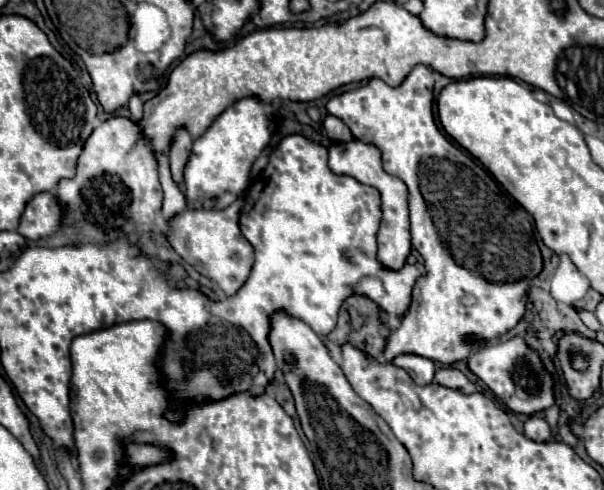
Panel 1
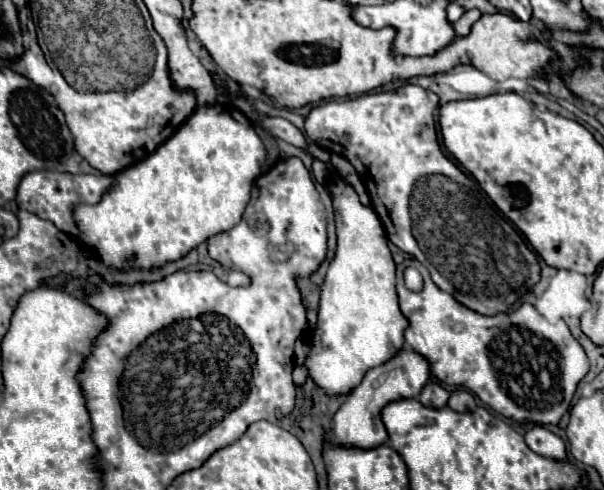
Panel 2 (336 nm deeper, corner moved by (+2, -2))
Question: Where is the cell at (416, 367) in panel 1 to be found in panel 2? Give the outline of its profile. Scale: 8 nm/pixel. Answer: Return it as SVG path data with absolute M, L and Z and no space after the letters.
M428 382L428 384L422 388L418 400L420 400L422 404L426 404L428 408L442 408L442 406L446 406L446 402L448 402L448 392L446 392L438 382Z

